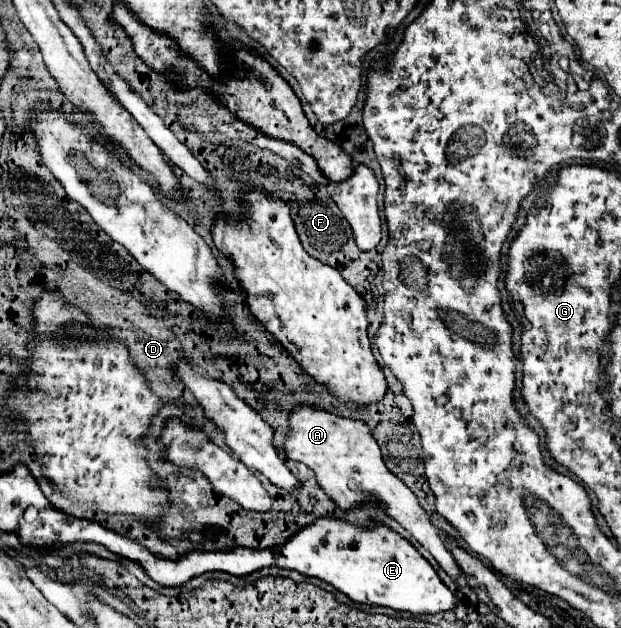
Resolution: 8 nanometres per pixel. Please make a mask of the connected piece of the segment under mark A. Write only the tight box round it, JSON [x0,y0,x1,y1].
[284,404,460,578]

